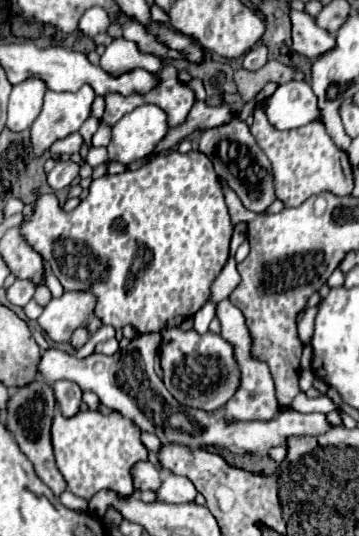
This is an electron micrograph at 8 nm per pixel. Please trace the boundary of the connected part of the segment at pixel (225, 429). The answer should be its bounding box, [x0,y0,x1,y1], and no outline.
[38,333,330,453]

